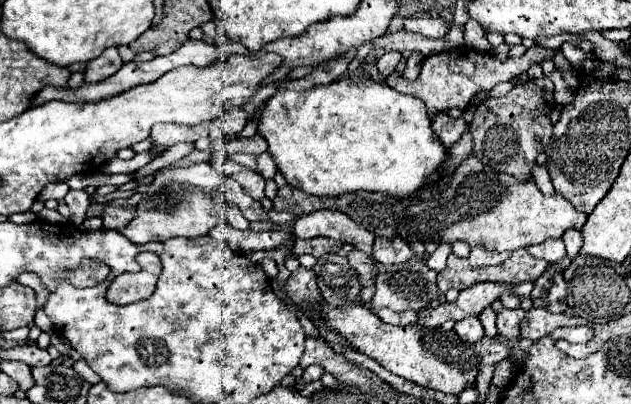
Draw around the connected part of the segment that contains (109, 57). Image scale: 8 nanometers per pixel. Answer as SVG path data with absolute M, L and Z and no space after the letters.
M109 48L105 50L99 58L91 60L87 64L87 70L85 70L85 82L101 82L105 78L109 78L111 74L115 74L119 70L119 66L123 64L117 48Z

